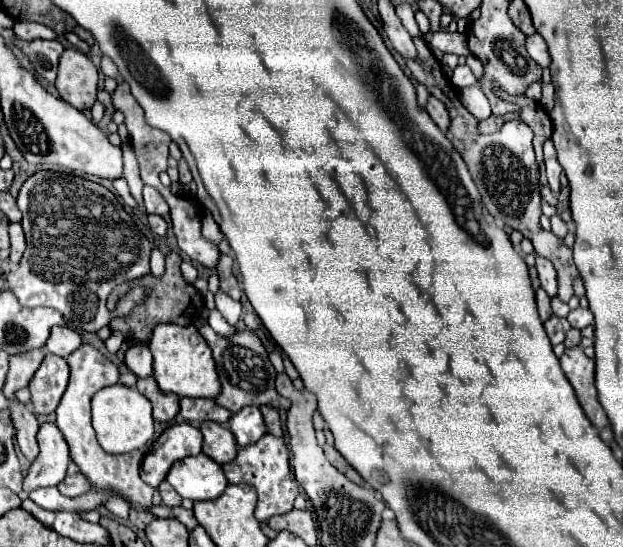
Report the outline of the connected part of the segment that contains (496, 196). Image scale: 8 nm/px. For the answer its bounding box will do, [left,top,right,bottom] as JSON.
[405,37,579,303]

